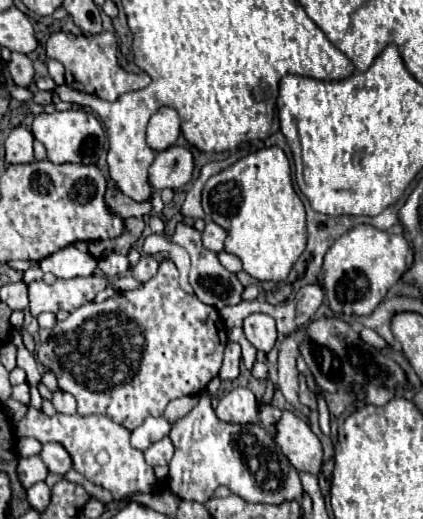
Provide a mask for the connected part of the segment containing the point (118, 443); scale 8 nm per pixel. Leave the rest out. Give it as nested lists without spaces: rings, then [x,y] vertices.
[[[29,408],[25,418],[17,424],[17,436],[31,436],[39,442],[59,442],[71,456],[73,468],[83,474],[87,480],[91,480],[97,486],[103,486],[113,494],[115,500],[133,494],[133,492],[153,492],[159,484],[153,468],[145,464],[143,452],[135,450],[129,444],[131,432],[121,428],[121,424],[115,424],[107,416],[93,414],[93,416],[67,416],[67,414],[55,414],[47,416],[37,408]]]

